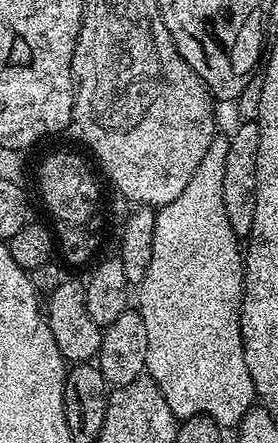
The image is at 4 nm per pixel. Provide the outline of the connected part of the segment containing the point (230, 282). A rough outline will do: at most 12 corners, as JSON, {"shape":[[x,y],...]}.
{"shape":[[228,140],[154,214],[137,286],[146,373],[175,418],[237,426],[244,253]]}

